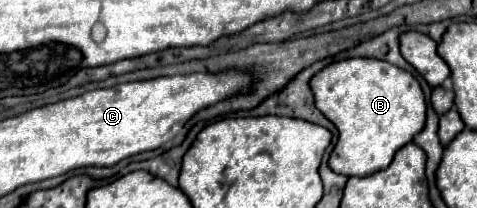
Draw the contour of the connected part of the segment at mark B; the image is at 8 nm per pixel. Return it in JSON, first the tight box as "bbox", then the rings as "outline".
{"bbox":[311,58,425,176],"outline":[[[373,58],[333,62],[311,78],[315,106],[337,126],[339,140],[331,152],[331,170],[343,176],[369,176],[385,170],[395,154],[425,128],[425,94],[405,70]]]}

